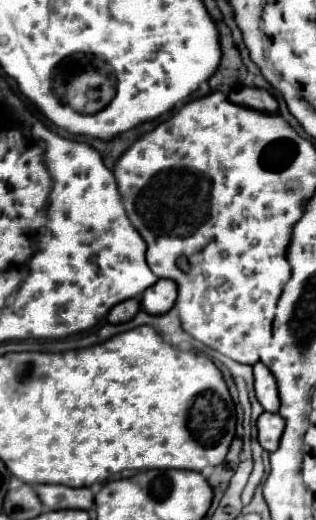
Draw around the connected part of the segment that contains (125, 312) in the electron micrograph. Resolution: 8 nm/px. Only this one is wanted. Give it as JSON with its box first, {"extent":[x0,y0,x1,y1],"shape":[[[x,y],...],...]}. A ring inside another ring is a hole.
{"extent":[107,299,141,325],"shape":[[[137,299],[121,301],[119,305],[115,305],[115,307],[109,311],[107,321],[109,321],[109,323],[113,323],[113,325],[117,325],[117,323],[125,323],[125,321],[131,321],[131,319],[137,315],[139,307],[141,307],[141,305],[139,305],[139,301],[137,301]]]}

